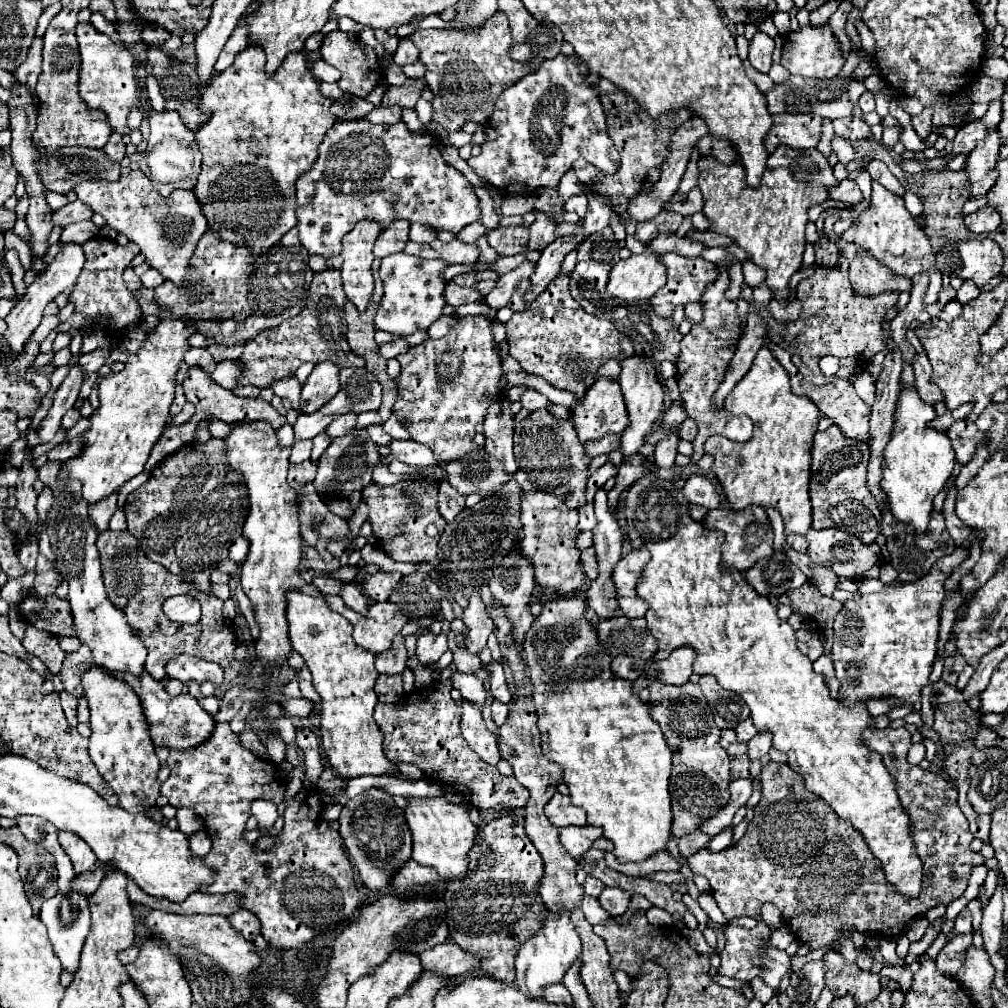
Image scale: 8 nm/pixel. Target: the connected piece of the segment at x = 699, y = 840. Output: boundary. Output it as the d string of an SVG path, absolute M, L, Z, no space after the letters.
M695 831L695 833L689 833L687 837L677 839L677 845L679 845L681 855L683 855L685 859L689 859L691 855L695 855L695 853L697 853L697 849L699 849L699 847L701 847L701 849L705 849L705 847L709 845L709 841L711 841L711 837L707 837L707 833L703 835L701 831Z

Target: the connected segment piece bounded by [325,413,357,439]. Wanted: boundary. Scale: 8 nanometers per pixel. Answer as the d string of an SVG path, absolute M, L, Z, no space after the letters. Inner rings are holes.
M347 413L347 415L343 415L343 417L337 417L337 419L325 429L325 433L327 433L331 439L341 437L343 433L349 433L349 431L355 427L355 421L357 421L357 415L355 415L355 413Z

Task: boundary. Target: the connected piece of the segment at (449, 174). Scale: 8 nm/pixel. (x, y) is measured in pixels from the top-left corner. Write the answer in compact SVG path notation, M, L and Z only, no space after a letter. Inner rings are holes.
M343 121L343 123L335 123L327 131L325 139L319 145L319 159L315 161L313 169L307 171L303 177L297 179L297 229L299 229L299 241L301 241L301 245L309 251L309 255L317 253L317 255L323 255L325 259L329 259L329 257L341 253L341 239L343 239L343 235L349 233L363 219L371 219L371 221L379 223L381 229L385 229L393 221L405 219L409 223L429 225L435 231L451 231L451 233L459 233L465 225L477 221L479 219L479 199L475 195L475 189L465 179L465 175L461 171L457 171L455 167L451 167L449 163L443 161L443 155L441 155L439 145L441 145L441 139L439 137L435 137L433 133L413 133L413 131L407 129L405 121L397 121L393 125L373 125L369 121Z

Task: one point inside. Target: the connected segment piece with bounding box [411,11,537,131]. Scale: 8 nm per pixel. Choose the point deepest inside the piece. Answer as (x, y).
(466, 73)

